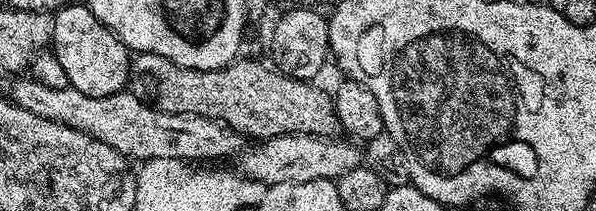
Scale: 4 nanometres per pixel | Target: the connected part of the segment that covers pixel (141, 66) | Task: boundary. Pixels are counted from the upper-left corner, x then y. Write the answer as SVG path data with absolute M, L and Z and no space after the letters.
M142 51L132 56L129 64L129 83L132 94L142 101L150 98L148 96L149 86L153 86L154 100L152 99L152 102L158 111L214 119L235 129L249 141L296 134L332 136L338 130L339 124L330 92L316 87L318 85L316 82L307 79L292 79L290 75L284 75L272 66L269 67L264 67L263 64L256 63L253 59L241 57L214 71L200 71L190 67L181 67L177 63L172 63L167 57L159 57Z

